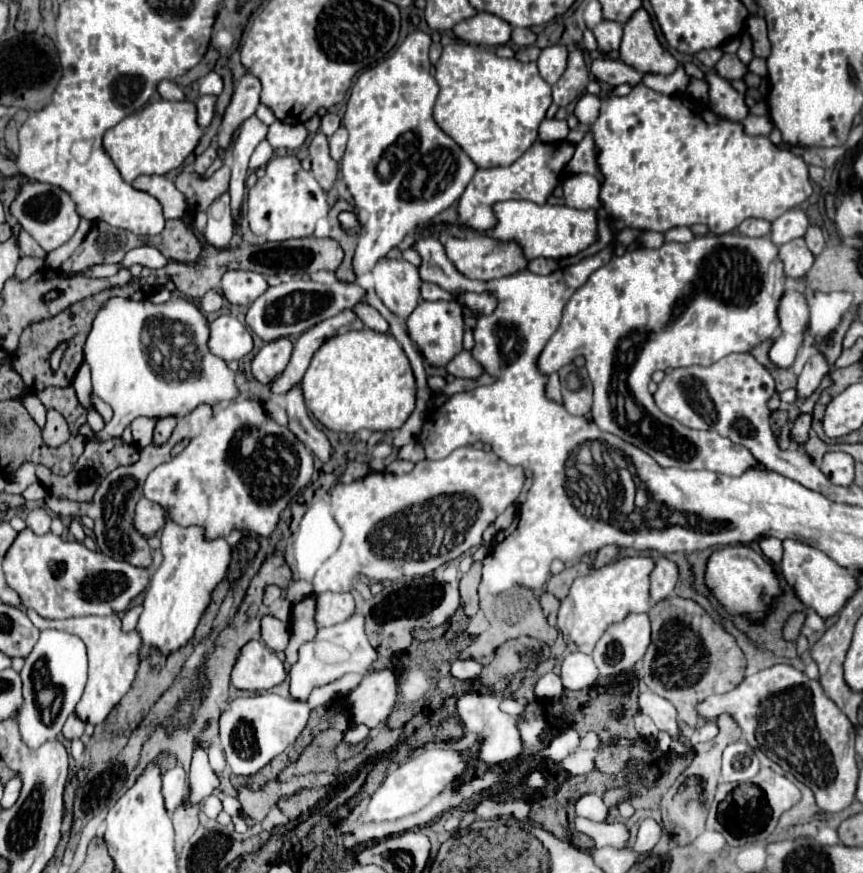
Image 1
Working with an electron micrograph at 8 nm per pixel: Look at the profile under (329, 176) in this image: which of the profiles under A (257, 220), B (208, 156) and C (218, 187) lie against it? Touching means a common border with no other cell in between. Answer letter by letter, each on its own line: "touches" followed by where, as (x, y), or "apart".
A: touches (317, 182)
B: apart
C: apart

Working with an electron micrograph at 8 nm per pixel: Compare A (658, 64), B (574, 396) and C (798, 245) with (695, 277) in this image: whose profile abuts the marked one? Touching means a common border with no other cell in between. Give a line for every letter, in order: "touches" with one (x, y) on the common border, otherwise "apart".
A: apart
B: touches (592, 386)
C: touches (782, 263)

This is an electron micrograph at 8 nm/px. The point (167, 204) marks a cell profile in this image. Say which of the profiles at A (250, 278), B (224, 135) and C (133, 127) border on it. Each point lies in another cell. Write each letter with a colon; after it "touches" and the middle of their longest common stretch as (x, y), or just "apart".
A: apart
B: apart
C: touches (148, 174)

